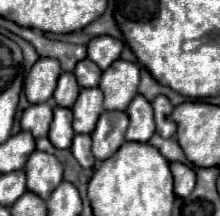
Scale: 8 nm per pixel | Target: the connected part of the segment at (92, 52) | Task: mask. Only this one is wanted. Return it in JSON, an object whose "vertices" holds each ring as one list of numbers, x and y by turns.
{"vertices":[[97,36,87,44,87,48,89,48,87,56,95,60,95,64,99,64,101,70,105,70,119,58,123,50,123,42,113,36]]}

